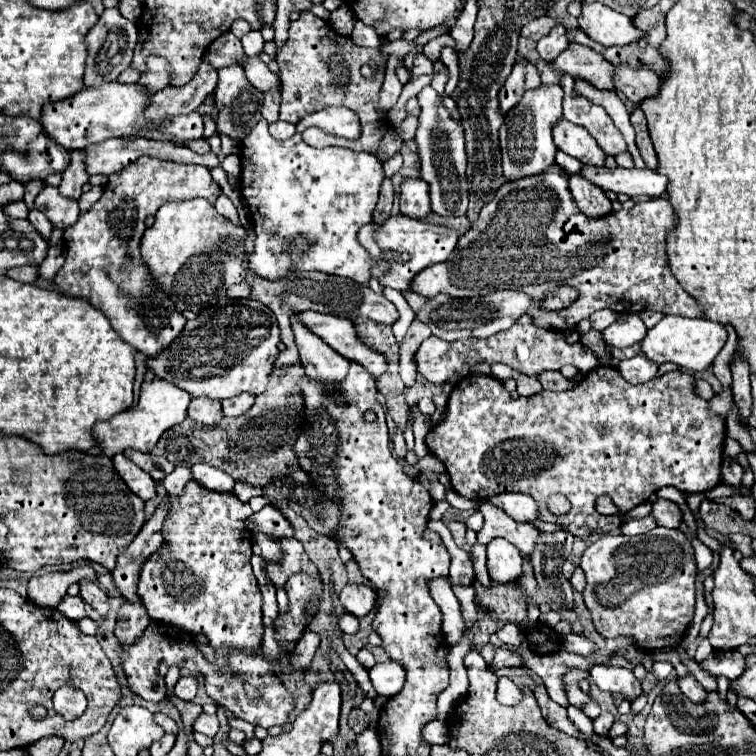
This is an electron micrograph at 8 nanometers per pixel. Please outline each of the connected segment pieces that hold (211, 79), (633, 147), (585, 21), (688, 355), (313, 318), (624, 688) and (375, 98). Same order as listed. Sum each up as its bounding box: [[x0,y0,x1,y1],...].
[[145,62,217,118],[575,78,647,168],[577,2,645,46],[641,316,727,372],[299,312,387,378],[589,666,643,702],[275,12,391,154]]

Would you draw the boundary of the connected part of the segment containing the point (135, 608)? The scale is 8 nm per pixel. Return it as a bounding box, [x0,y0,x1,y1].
[115,602,151,646]

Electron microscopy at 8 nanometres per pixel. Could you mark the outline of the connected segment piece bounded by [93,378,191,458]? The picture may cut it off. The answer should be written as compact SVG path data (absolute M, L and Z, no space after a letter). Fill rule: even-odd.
M155 378L151 382L143 382L141 392L139 392L139 400L133 408L113 416L111 420L97 422L97 426L93 426L93 436L97 438L97 446L109 458L113 458L115 454L119 454L127 448L133 448L139 452L151 452L153 446L157 444L159 436L167 428L179 424L187 416L189 402L191 402L191 396L171 382L165 382L159 378Z

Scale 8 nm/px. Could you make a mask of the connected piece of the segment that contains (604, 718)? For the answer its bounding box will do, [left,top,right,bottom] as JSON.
[593,712,615,736]

